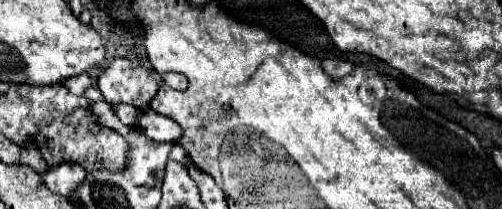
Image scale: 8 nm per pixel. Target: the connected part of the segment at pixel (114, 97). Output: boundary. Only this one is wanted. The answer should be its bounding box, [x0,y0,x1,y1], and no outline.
[97,55,163,109]

